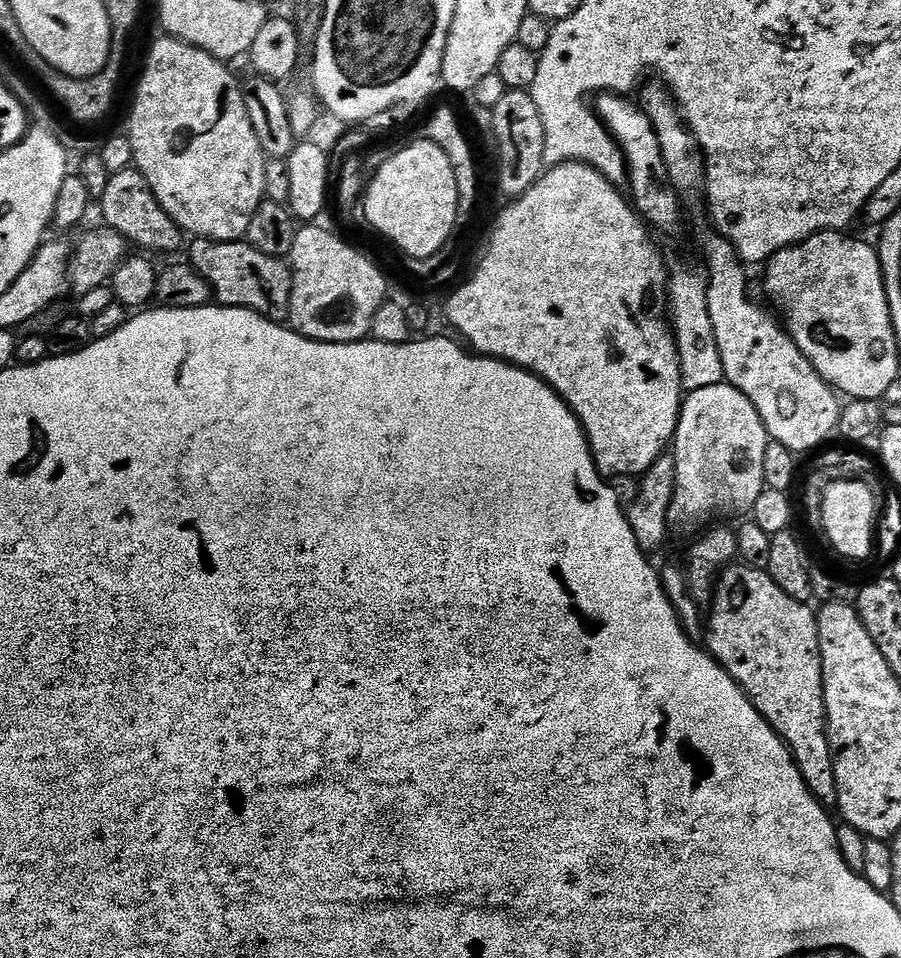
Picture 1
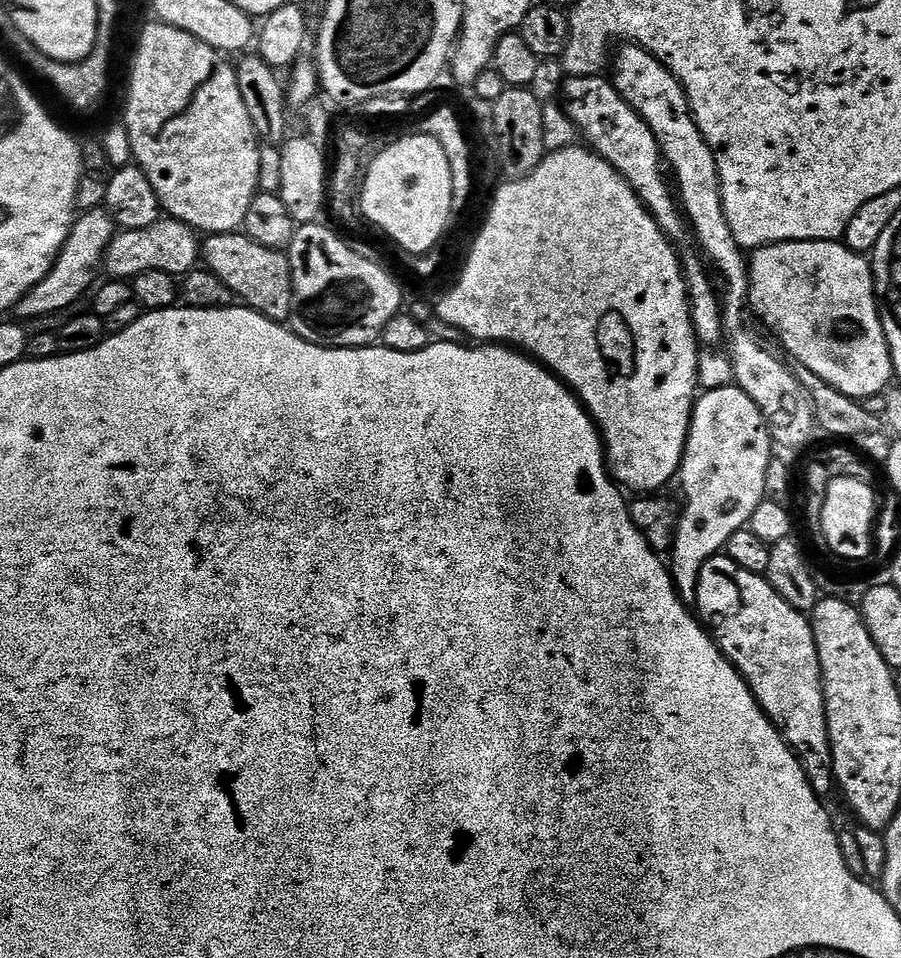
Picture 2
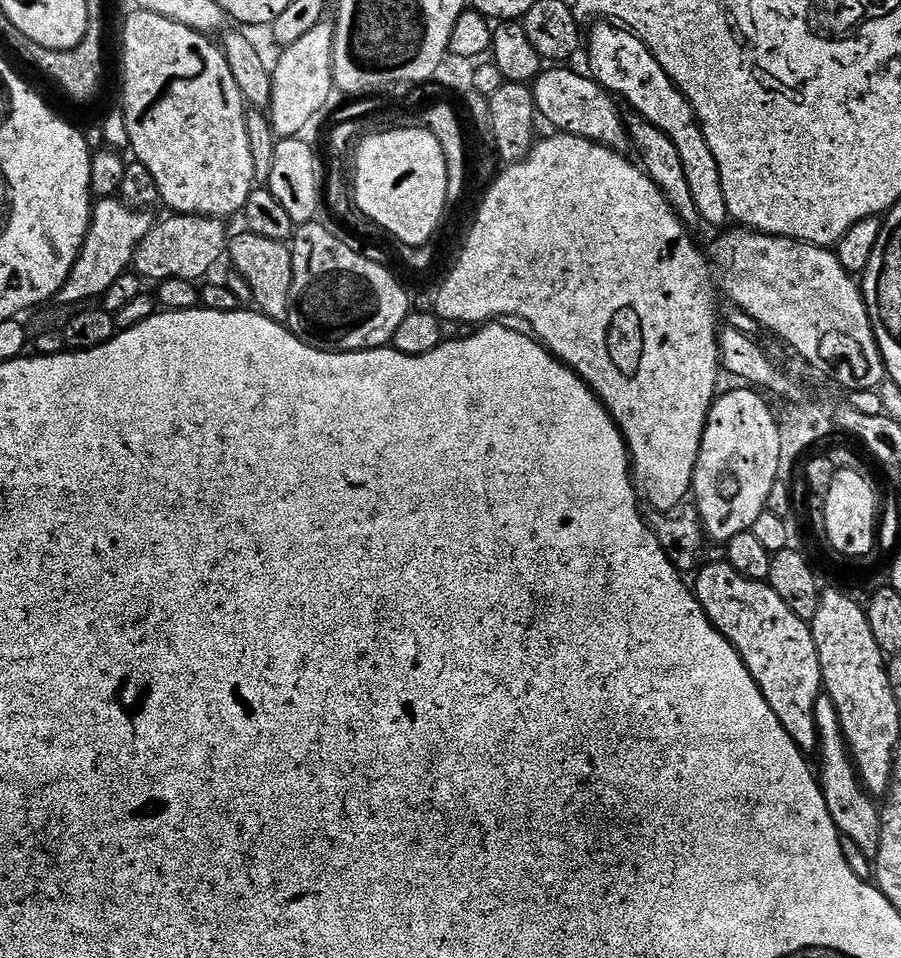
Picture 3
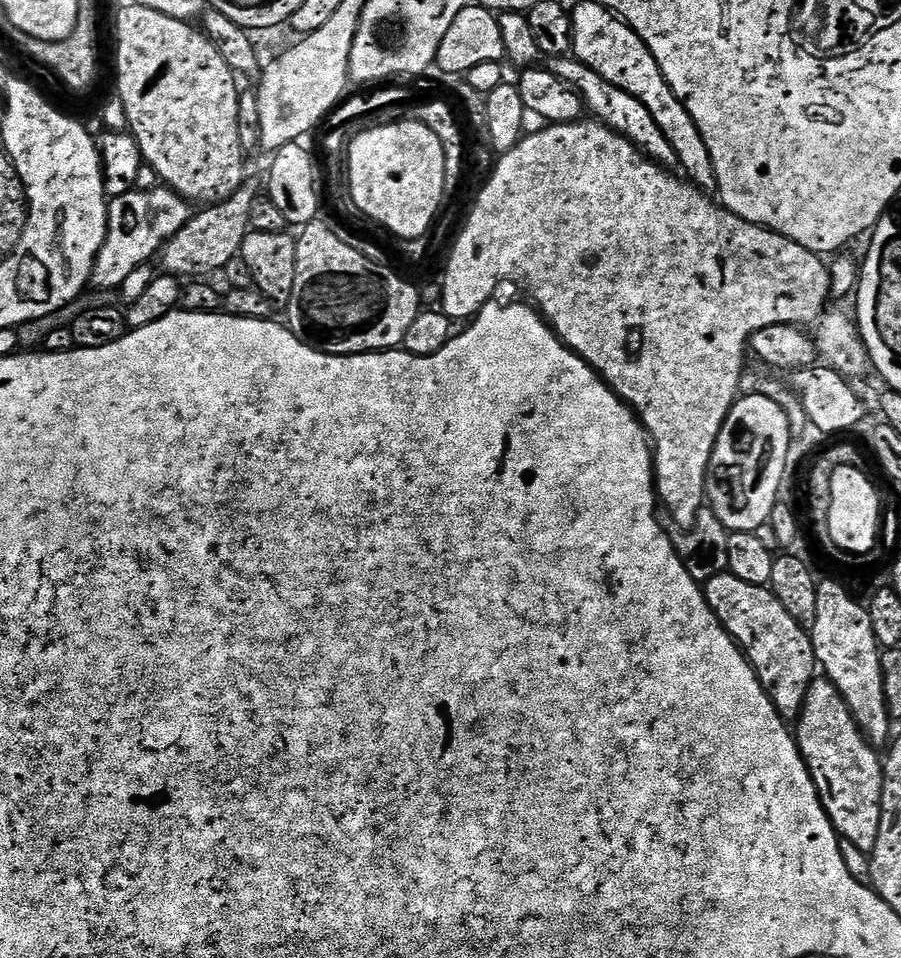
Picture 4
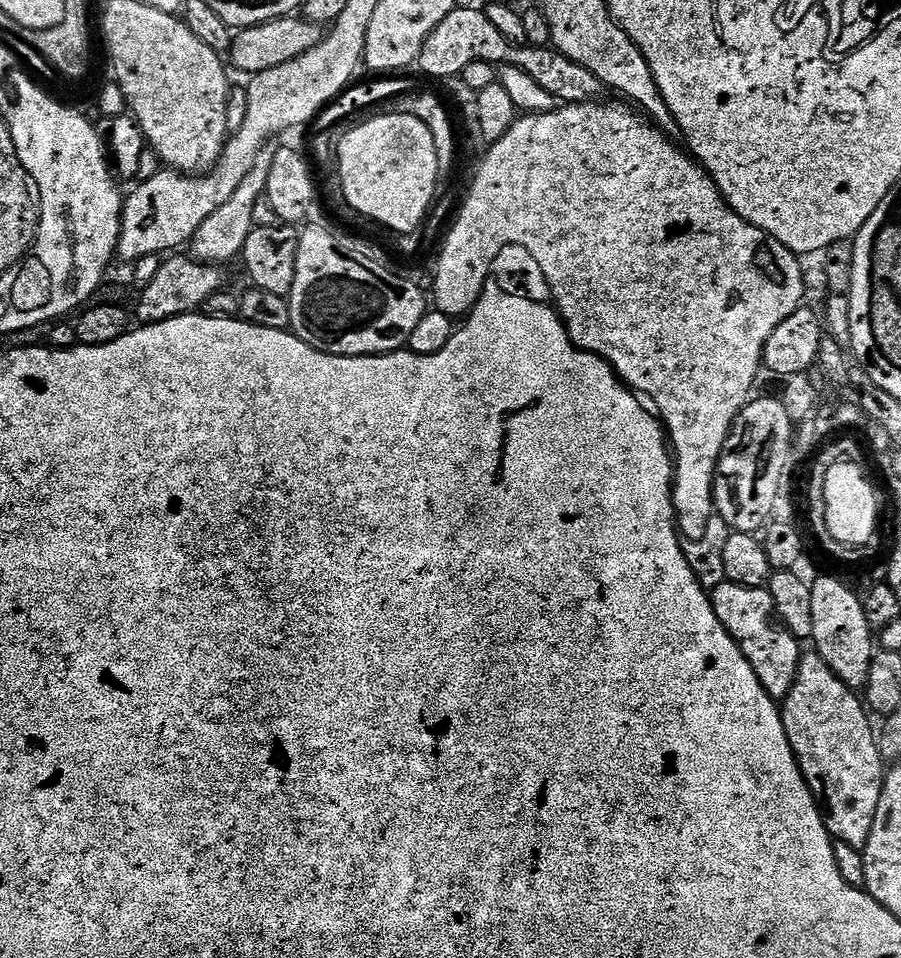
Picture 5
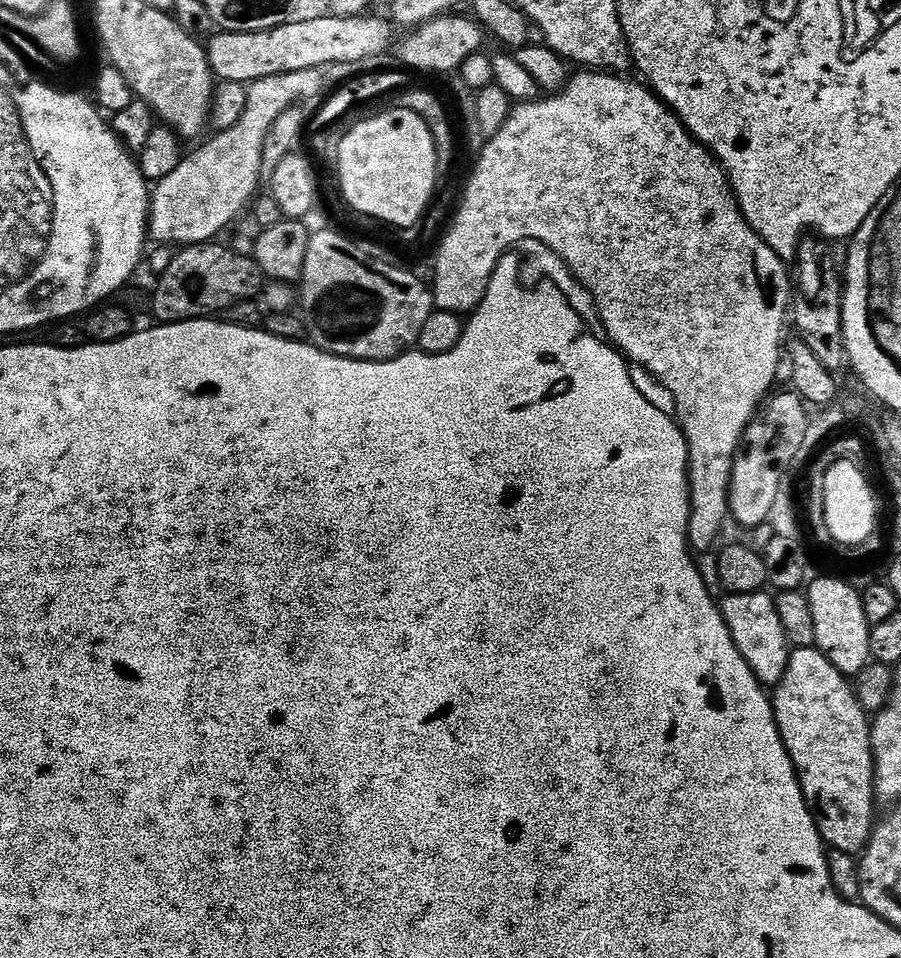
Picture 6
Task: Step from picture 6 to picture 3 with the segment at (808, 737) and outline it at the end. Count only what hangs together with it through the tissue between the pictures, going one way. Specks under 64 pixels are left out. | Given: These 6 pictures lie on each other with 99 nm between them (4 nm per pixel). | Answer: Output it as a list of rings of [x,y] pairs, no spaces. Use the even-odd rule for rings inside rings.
[[[822,694],[814,706],[814,718],[816,719],[816,729],[818,730],[818,757],[820,756],[820,772],[818,768],[818,779],[820,789],[826,798],[826,810],[830,810],[830,818],[834,818],[837,830],[840,831],[841,837],[849,845],[853,844],[862,855],[868,859],[868,862],[874,862],[878,858],[878,850],[882,846],[882,812],[878,807],[877,801],[869,796],[868,791],[864,788],[864,783],[860,781],[856,774],[856,766],[852,762],[852,754],[848,751],[848,743],[844,737],[844,731],[838,718],[838,710],[834,702],[827,694]]]

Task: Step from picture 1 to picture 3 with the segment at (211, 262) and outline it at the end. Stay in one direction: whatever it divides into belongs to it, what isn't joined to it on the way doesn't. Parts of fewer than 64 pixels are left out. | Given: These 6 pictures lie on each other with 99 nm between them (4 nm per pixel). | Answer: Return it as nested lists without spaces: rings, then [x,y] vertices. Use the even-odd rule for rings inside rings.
[[[249,230],[242,232],[241,236],[233,235],[229,239],[227,259],[232,259],[237,274],[248,283],[248,288],[252,291],[253,298],[256,299],[255,307],[272,320],[287,321],[294,282],[291,247],[282,240],[260,237]]]

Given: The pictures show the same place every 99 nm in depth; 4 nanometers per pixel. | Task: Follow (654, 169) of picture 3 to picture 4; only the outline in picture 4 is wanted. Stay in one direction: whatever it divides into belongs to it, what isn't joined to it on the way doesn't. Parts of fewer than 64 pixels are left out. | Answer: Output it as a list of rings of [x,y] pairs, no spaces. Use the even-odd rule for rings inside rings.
[[[557,56],[547,61],[546,67],[562,82],[566,82],[576,93],[584,99],[584,107],[589,113],[593,112],[595,119],[604,124],[610,130],[614,130],[622,138],[629,140],[639,152],[642,152],[648,159],[655,161],[660,167],[674,170],[679,167],[677,154],[666,134],[662,131],[662,126],[658,126],[658,121],[646,106],[634,94],[626,94],[626,90],[618,90],[618,86],[613,86],[602,78],[602,74],[590,70],[586,62],[577,60],[575,56]]]

